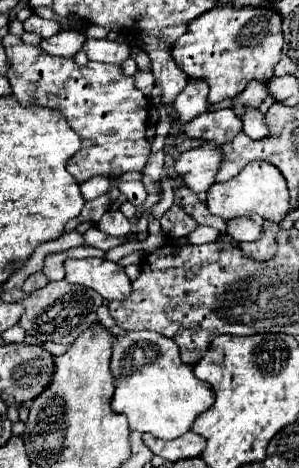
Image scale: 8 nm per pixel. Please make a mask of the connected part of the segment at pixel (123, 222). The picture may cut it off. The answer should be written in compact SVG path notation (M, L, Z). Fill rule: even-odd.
M108 210L96 226L108 236L126 236L132 230L130 220L120 210Z

